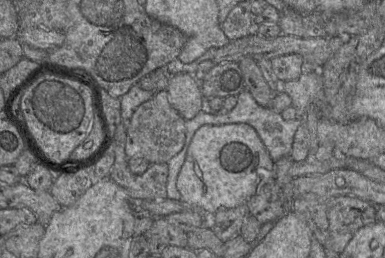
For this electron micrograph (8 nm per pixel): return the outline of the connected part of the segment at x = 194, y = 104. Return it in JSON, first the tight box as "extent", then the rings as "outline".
{"extent":[166,73,203,120],"outline":[[[189,73],[171,76],[166,91],[169,103],[185,120],[194,118],[201,111],[203,95]]]}

